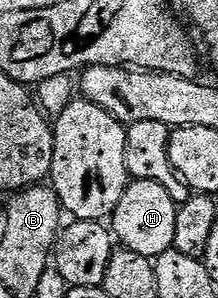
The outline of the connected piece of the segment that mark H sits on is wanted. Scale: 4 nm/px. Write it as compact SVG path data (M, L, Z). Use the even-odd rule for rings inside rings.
M131 179L112 217L112 232L121 247L141 256L156 258L173 248L176 238L176 216L179 201L167 185L151 180Z

